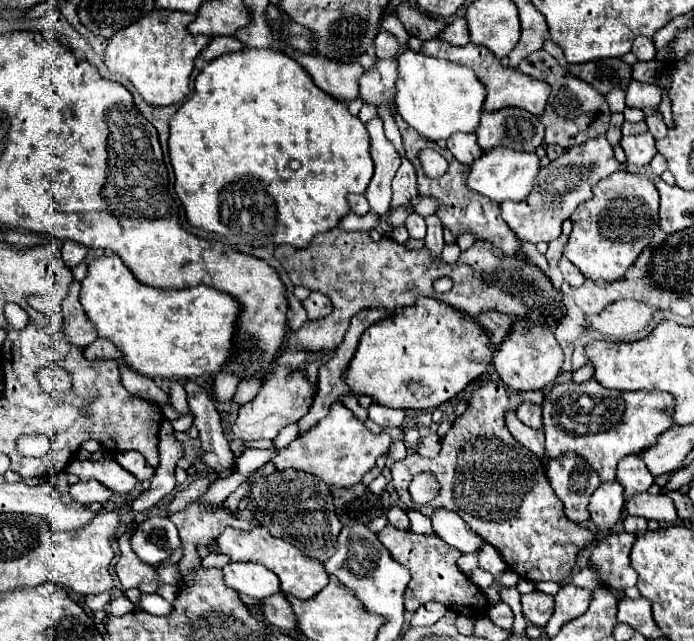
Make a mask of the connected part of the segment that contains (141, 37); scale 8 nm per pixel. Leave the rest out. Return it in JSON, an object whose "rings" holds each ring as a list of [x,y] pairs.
{"rings":[[[153,10],[147,18],[115,32],[105,52],[105,64],[109,72],[125,76],[141,94],[141,98],[153,106],[169,106],[181,102],[189,94],[189,76],[195,66],[197,54],[207,46],[207,36],[193,36],[185,28],[195,20],[195,14],[183,14],[173,10]]]}

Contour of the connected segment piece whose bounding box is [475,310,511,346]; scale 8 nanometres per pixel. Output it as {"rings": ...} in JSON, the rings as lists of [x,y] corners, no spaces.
{"rings":[[[481,312],[477,318],[479,326],[483,326],[487,332],[489,332],[489,340],[491,340],[491,346],[499,346],[499,342],[503,342],[505,334],[509,332],[511,328],[511,318],[507,314],[501,314],[501,312]]]}

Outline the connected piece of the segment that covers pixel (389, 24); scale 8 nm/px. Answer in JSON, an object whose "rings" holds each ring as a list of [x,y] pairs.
{"rings":[[[387,14],[387,16],[385,16],[383,28],[397,38],[397,42],[399,42],[401,48],[407,48],[407,46],[409,46],[409,38],[411,38],[411,36],[407,34],[407,30],[403,28],[403,24],[401,24],[393,14]]]}

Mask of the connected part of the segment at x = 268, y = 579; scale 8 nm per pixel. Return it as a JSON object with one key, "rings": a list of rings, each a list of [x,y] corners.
{"rings":[[[229,562],[223,568],[223,574],[225,574],[225,584],[229,588],[257,600],[279,592],[279,578],[275,578],[275,574],[265,566],[253,562],[239,562],[239,564]]]}

